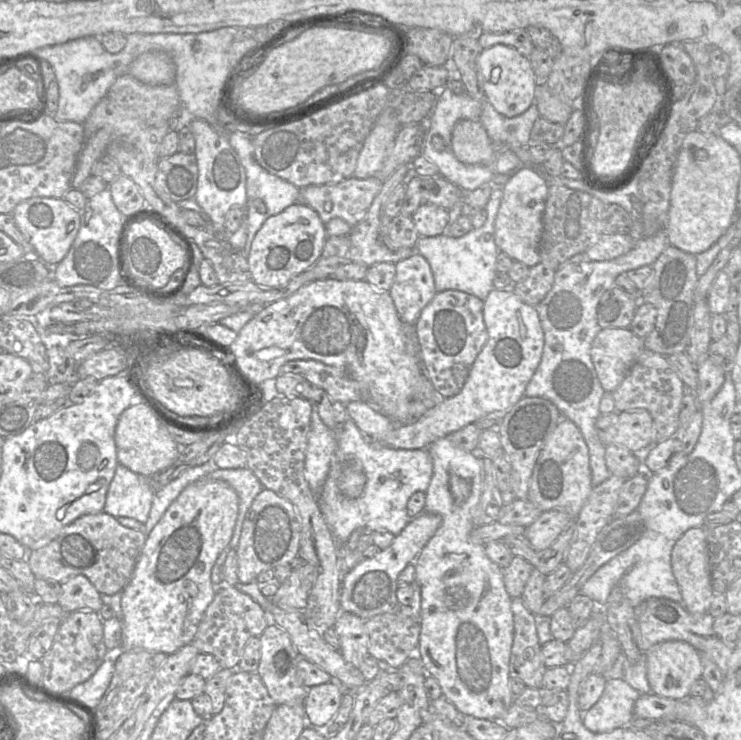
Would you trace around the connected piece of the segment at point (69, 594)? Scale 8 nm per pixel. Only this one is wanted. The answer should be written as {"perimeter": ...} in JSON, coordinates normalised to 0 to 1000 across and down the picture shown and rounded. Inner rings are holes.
{"perimeter":[[[103,777],[82,786],[78,816],[92,828],[105,824],[132,827],[139,819],[136,803],[112,777]]]}

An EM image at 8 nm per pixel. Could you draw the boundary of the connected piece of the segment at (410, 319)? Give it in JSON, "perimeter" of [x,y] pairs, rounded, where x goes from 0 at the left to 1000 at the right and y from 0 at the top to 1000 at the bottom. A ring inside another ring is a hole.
{"perimeter":[[[563,341],[533,358],[534,372],[525,396],[541,434],[547,438],[559,439],[570,418],[590,396],[584,369],[578,353]]]}

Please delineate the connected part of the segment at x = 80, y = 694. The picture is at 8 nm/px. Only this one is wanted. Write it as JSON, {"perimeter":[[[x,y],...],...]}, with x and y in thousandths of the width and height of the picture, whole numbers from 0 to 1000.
{"perimeter":[[[144,877],[142,891],[131,907],[119,919],[103,926],[90,936],[119,958],[128,958],[151,919],[158,881],[161,878]]]}

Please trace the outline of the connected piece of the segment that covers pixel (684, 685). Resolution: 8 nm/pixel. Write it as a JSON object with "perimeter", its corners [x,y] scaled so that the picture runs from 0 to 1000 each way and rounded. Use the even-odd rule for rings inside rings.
{"perimeter":[[[901,865],[887,869],[869,881],[869,891],[880,936],[893,942],[914,946],[927,943],[934,924],[947,915],[946,884],[924,866]]]}

